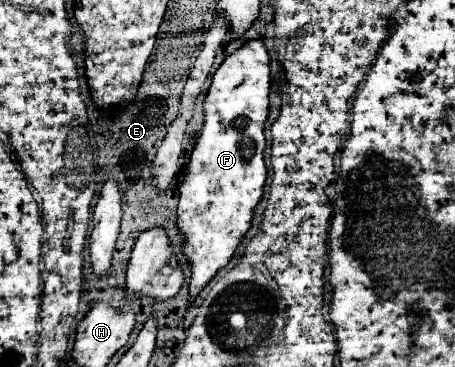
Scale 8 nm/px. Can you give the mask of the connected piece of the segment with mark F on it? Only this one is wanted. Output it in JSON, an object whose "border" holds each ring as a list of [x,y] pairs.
{"border":[[[257,36],[253,40],[247,40],[241,48],[231,52],[221,66],[217,68],[213,82],[209,86],[209,92],[203,102],[203,114],[205,122],[197,136],[187,172],[183,176],[183,182],[179,184],[179,212],[177,212],[177,226],[181,234],[185,234],[185,254],[191,262],[191,302],[199,294],[199,290],[215,276],[219,268],[223,268],[229,258],[233,256],[237,244],[241,242],[243,234],[251,226],[253,208],[261,200],[263,184],[267,178],[267,168],[263,160],[265,150],[265,136],[263,126],[269,116],[269,84],[271,84],[271,72],[269,72],[269,52],[265,48],[265,38]]]}

